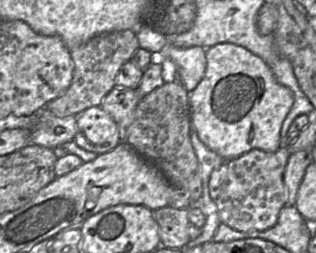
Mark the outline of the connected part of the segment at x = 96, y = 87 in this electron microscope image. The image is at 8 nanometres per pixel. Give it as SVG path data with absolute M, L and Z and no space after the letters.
M128 29L98 35L70 50L74 67L71 85L60 97L47 103L45 109L57 117L78 117L86 109L100 106L104 97L116 86L115 78L119 69L131 60L138 48L135 31Z

